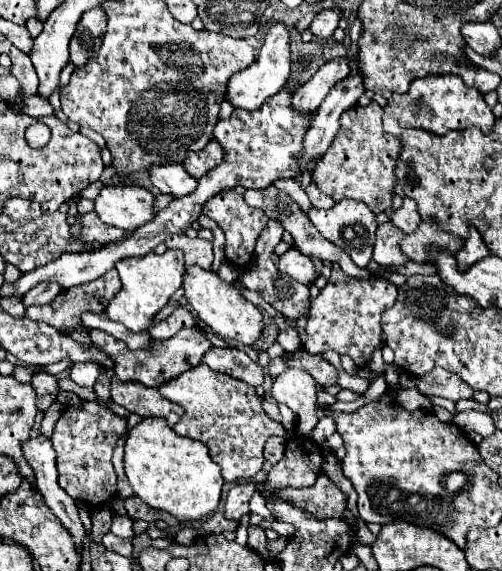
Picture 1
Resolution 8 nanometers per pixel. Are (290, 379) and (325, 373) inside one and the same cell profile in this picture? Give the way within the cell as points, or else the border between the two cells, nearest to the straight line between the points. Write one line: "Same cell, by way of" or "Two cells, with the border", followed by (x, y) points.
Two cells, with the border (275, 379), (277, 372), (282, 372), (289, 368), (298, 368), (309, 373), (319, 386)

